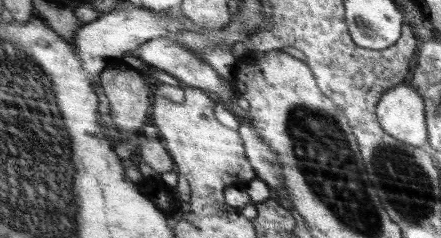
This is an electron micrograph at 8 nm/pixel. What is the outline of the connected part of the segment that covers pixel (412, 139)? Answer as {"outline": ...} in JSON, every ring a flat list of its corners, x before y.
{"outline":[[407,82,384,93,377,106,377,117,391,137,415,147,425,147,425,99]]}

